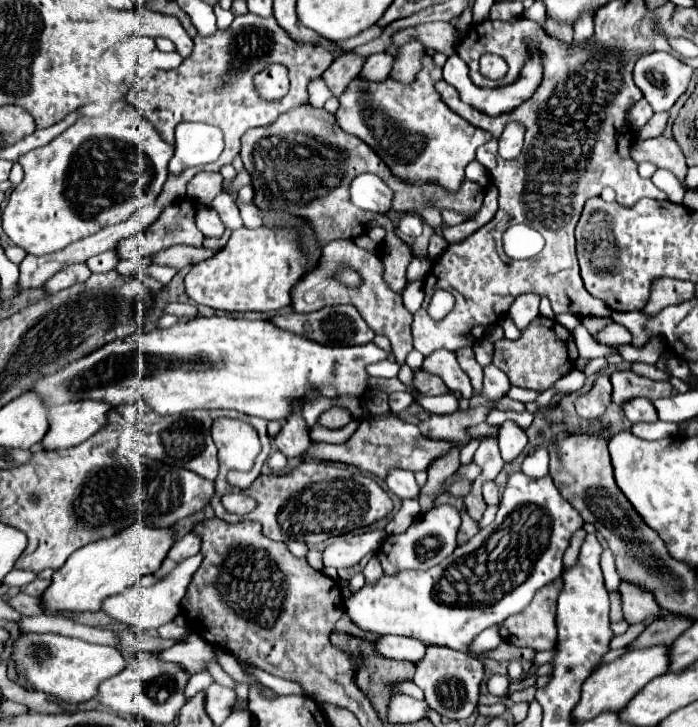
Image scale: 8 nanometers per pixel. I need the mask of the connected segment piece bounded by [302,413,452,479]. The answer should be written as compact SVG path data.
M392 413L382 417L368 417L362 421L362 425L354 431L354 435L344 443L324 443L324 441L312 441L312 445L302 455L304 461L316 459L316 461L340 461L346 465L354 465L358 469L364 469L368 473L374 473L376 477L384 479L386 471L390 467L402 467L408 471L424 471L436 455L446 453L452 447L452 443L446 441L434 441L424 437L418 427L404 423L396 419Z

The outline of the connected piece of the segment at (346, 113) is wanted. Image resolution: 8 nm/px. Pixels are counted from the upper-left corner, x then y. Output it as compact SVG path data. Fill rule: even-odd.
M430 55L422 59L422 71L410 87L402 87L394 79L382 83L354 79L340 97L336 119L346 133L366 141L394 177L408 185L428 183L456 193L464 181L464 167L474 159L476 149L490 139L490 133L470 125L444 105L434 89L438 79L442 79L442 69L432 63Z

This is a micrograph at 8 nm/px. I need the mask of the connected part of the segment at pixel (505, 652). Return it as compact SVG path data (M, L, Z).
M502 643L500 647L496 647L494 651L490 651L490 653L486 653L490 659L494 659L494 661L512 661L512 659L522 659L522 661L530 661L530 659L534 659L536 657L536 651L532 651L532 649L520 649L520 647L516 647L516 645L512 645L512 643Z

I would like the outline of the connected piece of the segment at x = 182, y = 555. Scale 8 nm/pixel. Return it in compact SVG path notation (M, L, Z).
M188 533L188 535L184 535L180 541L176 541L176 543L174 543L174 547L172 547L172 561L180 563L180 561L184 561L184 559L188 559L188 557L196 555L198 551L200 551L198 535Z

